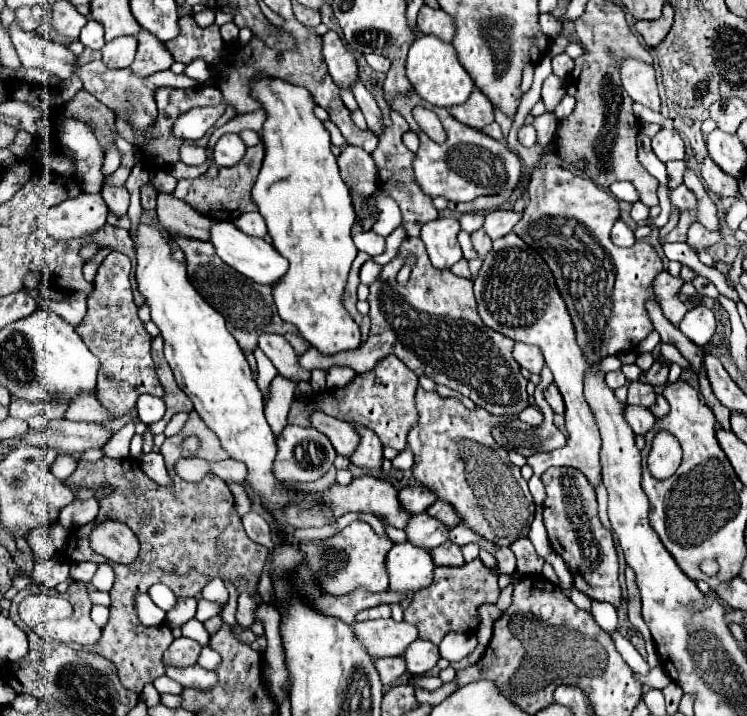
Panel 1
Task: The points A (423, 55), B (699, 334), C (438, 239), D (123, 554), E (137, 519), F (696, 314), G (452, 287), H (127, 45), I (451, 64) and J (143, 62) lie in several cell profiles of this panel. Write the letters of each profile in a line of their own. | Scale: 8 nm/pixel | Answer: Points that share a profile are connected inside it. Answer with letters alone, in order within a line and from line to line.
A I
B F
C
D
E
G
H
J

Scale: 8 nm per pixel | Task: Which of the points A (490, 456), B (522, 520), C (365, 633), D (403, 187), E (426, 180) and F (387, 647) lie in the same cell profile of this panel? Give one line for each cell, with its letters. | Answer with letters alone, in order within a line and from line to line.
A B
C F
D
E

